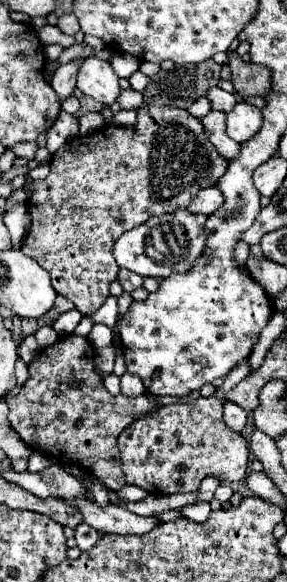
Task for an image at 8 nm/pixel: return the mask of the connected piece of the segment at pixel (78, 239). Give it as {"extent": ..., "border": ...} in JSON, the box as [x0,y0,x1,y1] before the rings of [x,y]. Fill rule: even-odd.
{"extent":[20,106,228,316],"border":[[[144,106],[138,110],[138,122],[134,126],[106,126],[94,138],[76,138],[52,156],[48,178],[32,182],[34,192],[26,202],[32,224],[20,250],[50,274],[58,294],[72,300],[74,308],[88,316],[104,304],[110,296],[110,282],[118,276],[120,268],[112,256],[112,246],[120,234],[144,224],[150,216],[188,208],[198,190],[214,186],[226,168],[228,162],[210,144],[198,118],[180,108]],[[158,166],[164,166],[168,172],[166,182],[160,182],[162,178],[156,174]]]}

